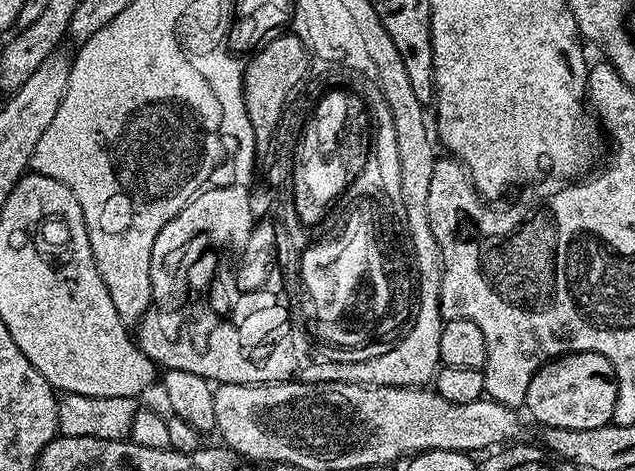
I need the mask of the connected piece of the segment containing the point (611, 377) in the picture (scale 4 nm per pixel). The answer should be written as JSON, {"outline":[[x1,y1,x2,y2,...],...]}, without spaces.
{"outline":[[568,352,565,356,557,356,540,363,539,369,529,382,525,408,531,411,536,425,545,428,561,426,569,430,593,430,597,426,605,426,614,421,618,397,619,383,609,358,596,352]]}

